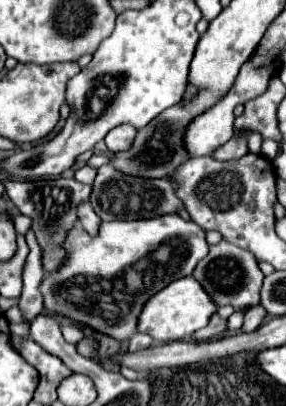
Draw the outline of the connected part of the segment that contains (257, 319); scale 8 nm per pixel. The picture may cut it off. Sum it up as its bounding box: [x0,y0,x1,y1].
[241,305,267,333]

